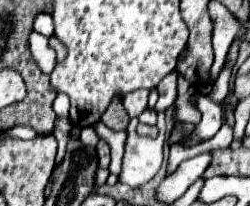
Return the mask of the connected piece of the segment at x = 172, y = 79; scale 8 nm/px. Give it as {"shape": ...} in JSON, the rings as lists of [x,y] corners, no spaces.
{"shape":[[[174,70],[166,82],[160,82],[158,86],[158,94],[160,94],[160,100],[156,102],[154,110],[166,110],[174,100],[176,100],[176,78],[178,78],[178,72]]]}

